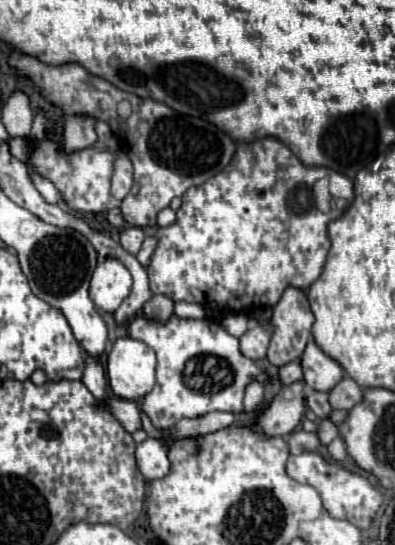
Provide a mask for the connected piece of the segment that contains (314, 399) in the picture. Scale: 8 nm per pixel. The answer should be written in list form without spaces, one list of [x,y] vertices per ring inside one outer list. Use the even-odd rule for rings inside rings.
[[[312,391],[306,395],[306,405],[314,411],[314,415],[318,419],[326,419],[330,413],[330,405],[328,405],[328,393],[322,391]]]

